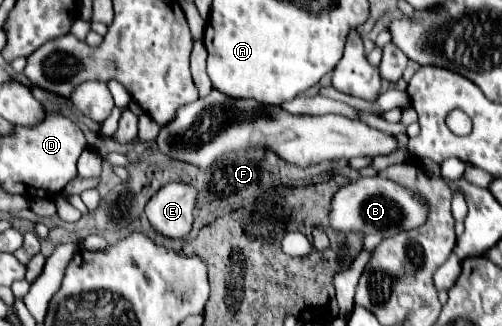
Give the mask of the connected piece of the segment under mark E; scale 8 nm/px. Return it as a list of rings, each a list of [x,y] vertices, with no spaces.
[[[165,184],[147,204],[145,214],[151,226],[169,236],[183,238],[191,232],[193,208],[197,204],[197,190],[191,184]]]

